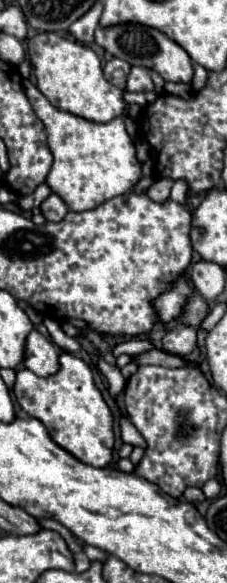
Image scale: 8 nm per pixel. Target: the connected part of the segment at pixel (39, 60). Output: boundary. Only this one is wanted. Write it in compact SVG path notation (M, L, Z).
M38 33L36 37L26 39L26 51L34 69L36 85L54 107L96 123L108 123L114 117L124 115L126 103L122 91L104 79L102 63L90 47L56 33Z

